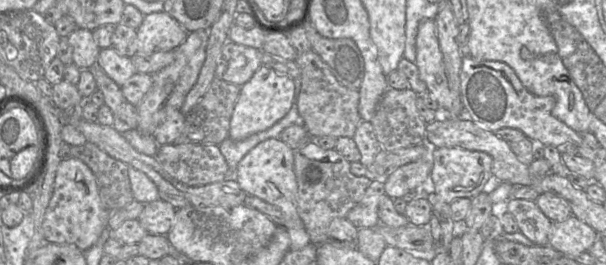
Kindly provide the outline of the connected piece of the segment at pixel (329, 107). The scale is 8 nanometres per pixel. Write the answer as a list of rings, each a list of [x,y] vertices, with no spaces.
[[[313,50],[298,53],[295,61],[301,72],[298,112],[300,122],[310,137],[353,138],[362,121],[358,111],[359,90],[350,90],[342,86],[332,74],[329,66]]]

